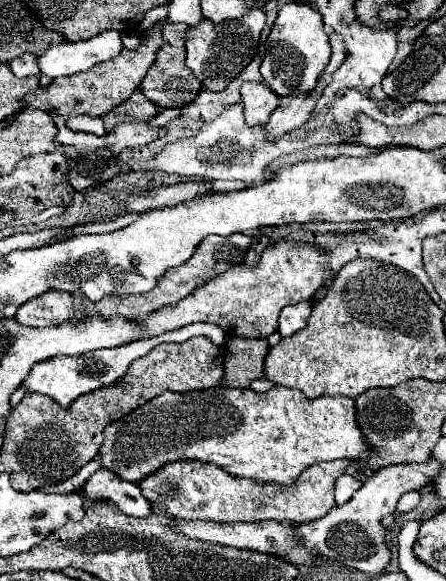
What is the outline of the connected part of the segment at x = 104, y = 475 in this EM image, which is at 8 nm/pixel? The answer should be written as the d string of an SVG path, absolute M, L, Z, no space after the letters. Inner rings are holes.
M99 469L85 483L89 499L111 499L122 513L133 517L147 517L151 513L149 501L141 495L139 485L127 483L107 469Z

